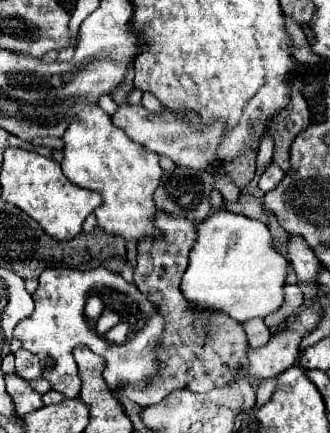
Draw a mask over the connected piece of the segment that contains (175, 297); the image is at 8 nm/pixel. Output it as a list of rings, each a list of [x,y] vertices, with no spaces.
[[[156,212],[152,222],[160,230],[160,236],[144,236],[138,242],[134,284],[166,318],[166,332],[162,334],[162,342],[158,348],[158,360],[164,364],[164,368],[148,384],[126,386],[120,392],[114,392],[116,400],[130,398],[138,406],[158,404],[172,390],[178,388],[188,388],[192,392],[208,392],[212,388],[220,388],[222,384],[232,380],[232,372],[240,364],[246,364],[248,348],[242,324],[222,312],[204,312],[204,332],[198,332],[196,324],[200,322],[202,312],[192,310],[188,300],[184,300],[180,282],[188,268],[188,254],[194,248],[196,224],[186,218],[170,216],[168,212]]]

